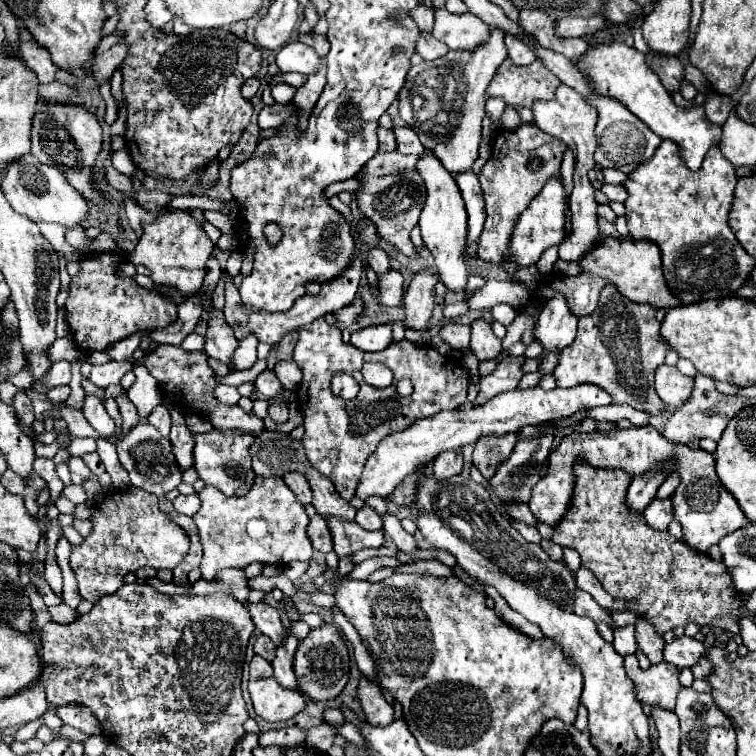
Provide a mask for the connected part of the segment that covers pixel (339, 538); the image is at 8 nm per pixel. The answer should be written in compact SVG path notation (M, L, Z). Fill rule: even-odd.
M324 516L334 540L334 552L338 556L348 556L364 548L380 548L384 542L384 532L368 532L354 520L340 520L338 516Z

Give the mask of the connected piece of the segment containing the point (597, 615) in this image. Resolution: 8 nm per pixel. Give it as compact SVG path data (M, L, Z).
M576 590L576 596L574 596L574 612L578 614L578 616L588 616L588 618L594 618L594 622L606 622L608 626L612 626L612 622L610 622L610 614L608 614L608 610L606 608L602 608L602 606L598 606L596 602L594 602L594 598L588 594L588 592L584 592L584 590Z

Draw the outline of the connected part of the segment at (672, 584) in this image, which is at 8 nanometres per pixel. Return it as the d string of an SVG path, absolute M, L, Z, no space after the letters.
M576 460L576 484L572 492L572 506L564 514L564 520L556 524L552 542L576 550L582 558L582 566L594 572L602 588L612 598L632 604L628 606L628 610L652 622L660 636L664 636L668 630L674 630L676 626L686 626L690 622L712 628L724 626L724 630L732 632L732 636L740 634L738 622L742 594L732 592L732 580L728 580L728 568L724 568L724 562L712 560L708 554L702 552L692 552L688 544L670 536L668 532L652 532L652 528L644 524L644 516L632 516L632 512L624 508L624 492L628 492L630 482L632 476L628 476L628 472L620 472L616 468L592 468Z

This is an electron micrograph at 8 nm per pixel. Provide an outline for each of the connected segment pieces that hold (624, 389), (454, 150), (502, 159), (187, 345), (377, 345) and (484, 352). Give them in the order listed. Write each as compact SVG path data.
M606 286L596 310L578 320L578 336L560 352L552 374L560 388L596 384L612 396L614 404L630 404L650 416L660 416L668 408L654 390L654 372L664 364L668 350L668 344L660 336L656 308L650 304L636 304L624 298L614 286Z
M490 26L490 38L480 44L480 48L470 52L450 50L442 58L412 66L406 76L406 84L398 96L400 114L418 134L424 148L436 154L436 158L452 174L470 170L478 158L482 118L486 116L484 92L498 66L504 62L504 56L508 56L508 50L504 48L504 32Z
M522 124L514 132L500 130L496 134L492 142L492 156L480 174L480 184L486 200L486 222L478 240L478 258L496 264L502 262L516 218L540 194L540 188L544 188L552 176L560 174L564 152L566 144L554 136L548 136L546 132L540 132L536 124Z
M192 332L192 334L188 334L188 336L182 340L180 346L182 346L184 350L202 350L202 348L204 348L204 338L202 338L200 334Z
M368 326L362 330L356 330L352 334L350 344L364 350L364 352L378 352L388 348L388 344L392 342L392 328L386 326Z
M484 320L472 322L470 352L474 352L480 362L494 360L502 354L502 340L492 334L492 328L488 322L484 322Z

